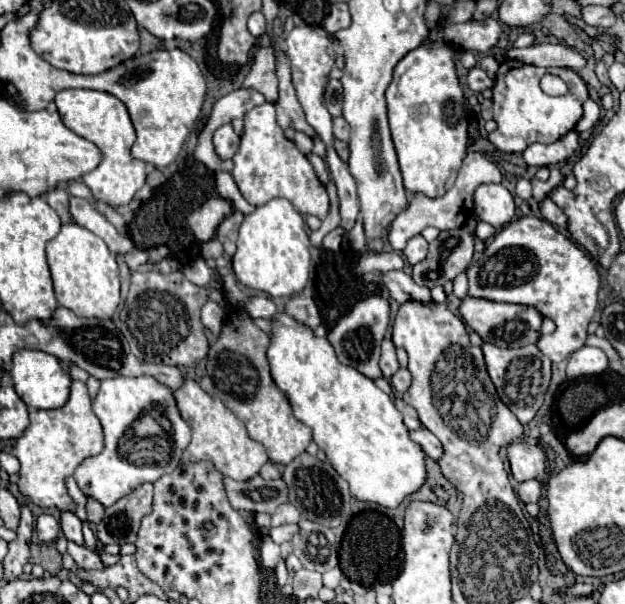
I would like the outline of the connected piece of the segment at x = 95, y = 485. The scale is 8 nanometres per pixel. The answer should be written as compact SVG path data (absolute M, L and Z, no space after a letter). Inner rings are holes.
M119 376L101 380L101 390L93 400L93 412L101 420L105 434L105 448L95 458L87 458L87 462L83 462L75 470L75 482L85 496L95 498L103 506L111 506L119 498L133 492L137 486L145 482L155 482L163 474L171 472L179 464L181 454L191 440L189 426L185 424L185 420L177 410L173 390L155 380L153 376L135 376L135 378ZM155 402L165 406L165 412L173 424L173 450L143 450L143 446L137 446L135 438L127 438L127 432L131 430L131 424L137 420L137 416Z

